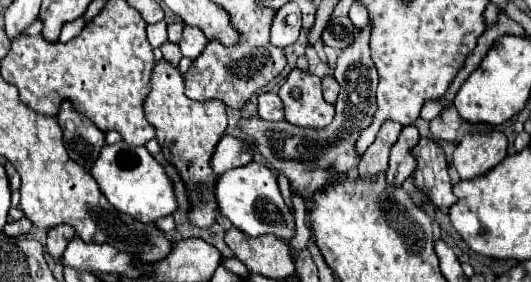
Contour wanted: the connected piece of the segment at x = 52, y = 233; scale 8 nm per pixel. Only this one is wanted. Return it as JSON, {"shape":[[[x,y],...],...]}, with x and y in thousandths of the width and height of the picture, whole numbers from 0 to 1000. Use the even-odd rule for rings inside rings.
{"shape":[[[124,794],[124,801],[109,801],[109,809],[98,809],[90,816],[90,858],[87,858],[87,894],[105,922],[113,929],[117,922],[117,901],[128,872],[128,858],[143,837],[143,823]]]}

